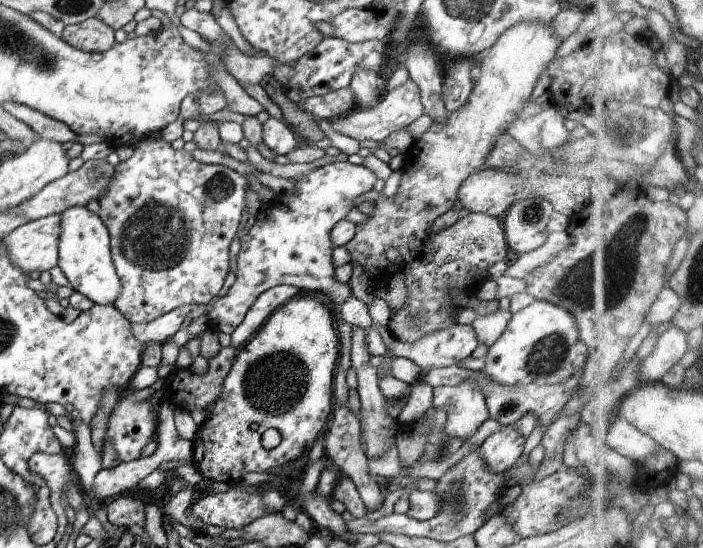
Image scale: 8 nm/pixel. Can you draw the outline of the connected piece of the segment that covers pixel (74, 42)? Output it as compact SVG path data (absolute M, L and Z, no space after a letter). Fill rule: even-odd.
M94 17L77 25L65 25L60 38L78 50L101 53L115 45L114 32L113 28Z

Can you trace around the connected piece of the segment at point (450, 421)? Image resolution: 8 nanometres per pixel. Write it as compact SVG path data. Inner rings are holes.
M471 381L455 387L434 387L432 406L442 408L447 414L443 432L448 438L467 440L480 428L482 422L489 418L485 396L480 389L471 385Z

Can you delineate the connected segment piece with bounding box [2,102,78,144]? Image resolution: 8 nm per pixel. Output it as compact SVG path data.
M5 102L2 106L12 116L24 121L42 139L62 144L78 139L78 135L67 124L54 120L29 106L13 102Z

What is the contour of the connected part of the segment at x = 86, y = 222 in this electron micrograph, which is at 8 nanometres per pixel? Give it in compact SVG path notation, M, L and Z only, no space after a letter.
M70 207L61 213L60 228L58 266L64 271L69 286L94 304L114 305L123 286L113 263L108 227L86 207Z

